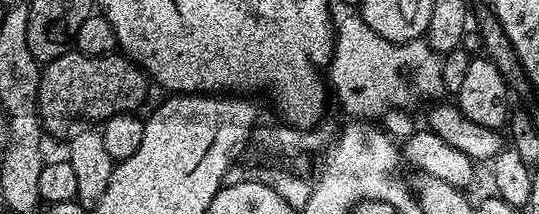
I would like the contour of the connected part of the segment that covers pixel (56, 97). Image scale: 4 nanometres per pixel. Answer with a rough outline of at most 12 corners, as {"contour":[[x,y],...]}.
{"contour":[[72,49],[41,68],[38,118],[137,112],[152,83],[121,53]]}

